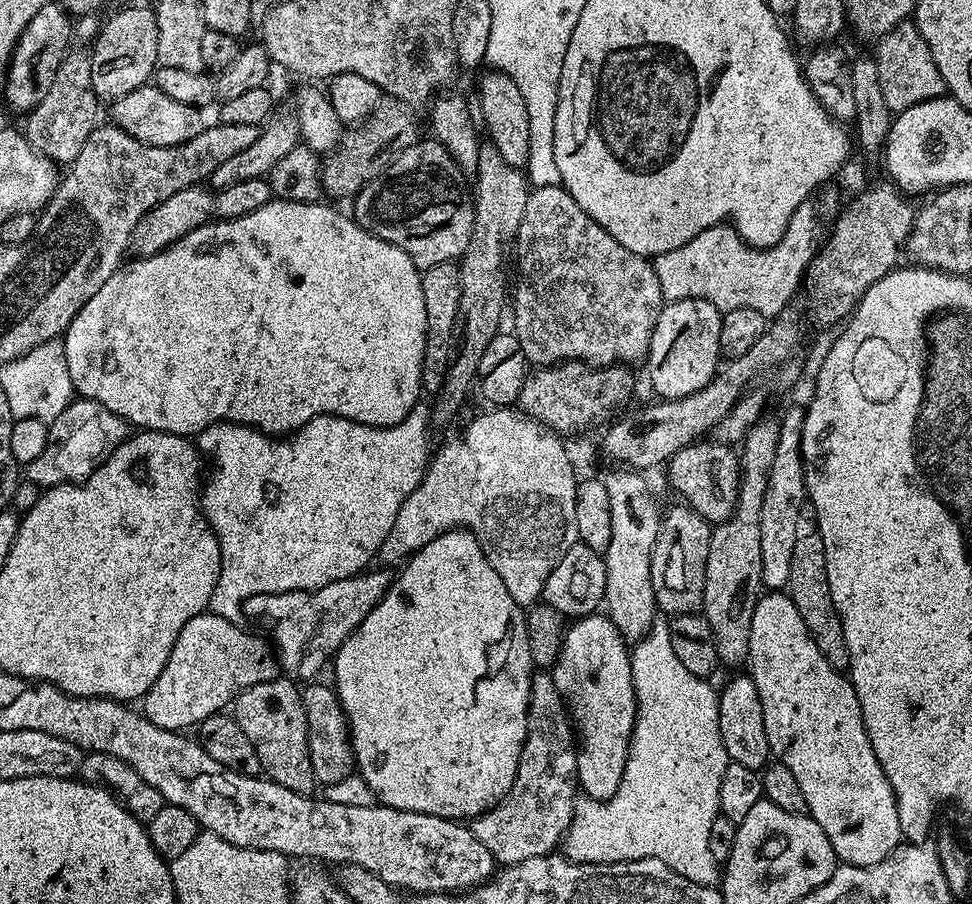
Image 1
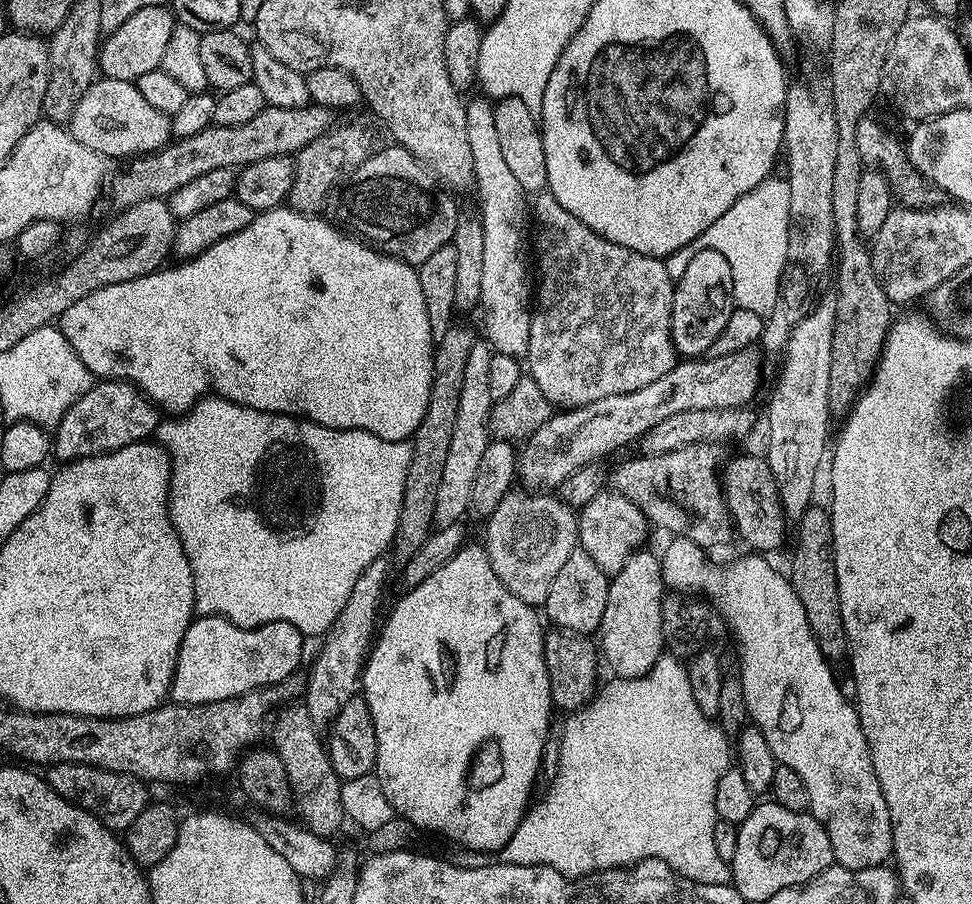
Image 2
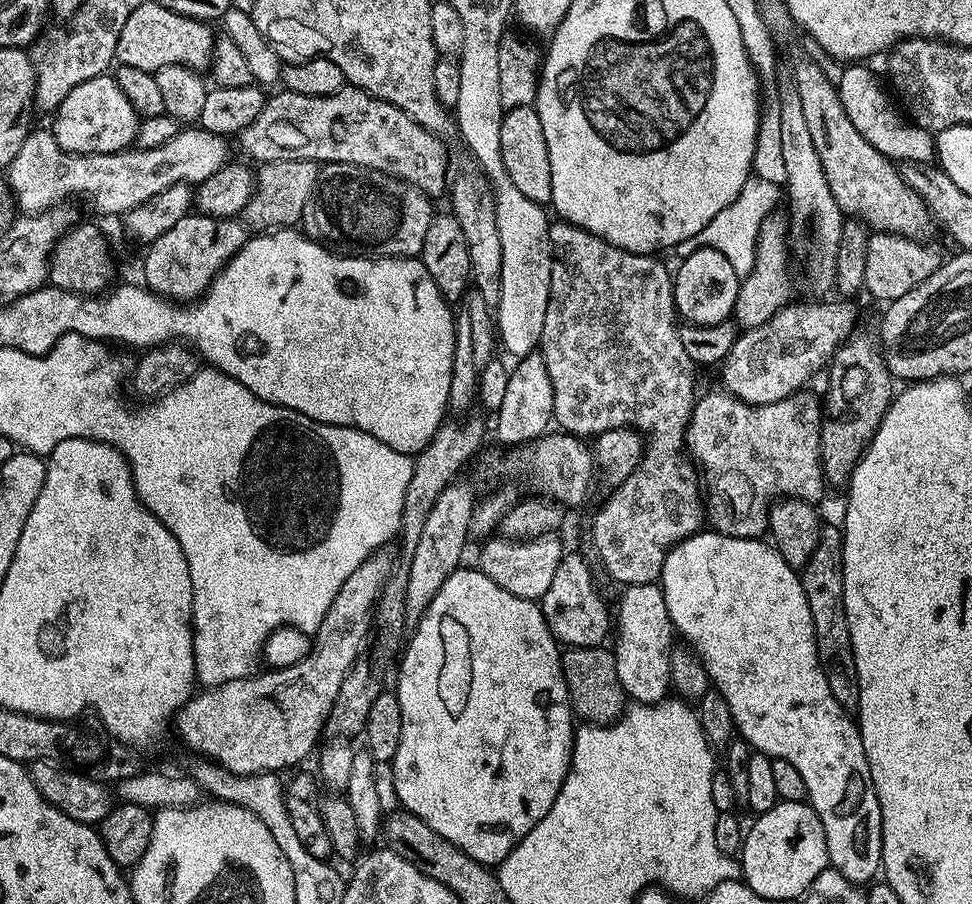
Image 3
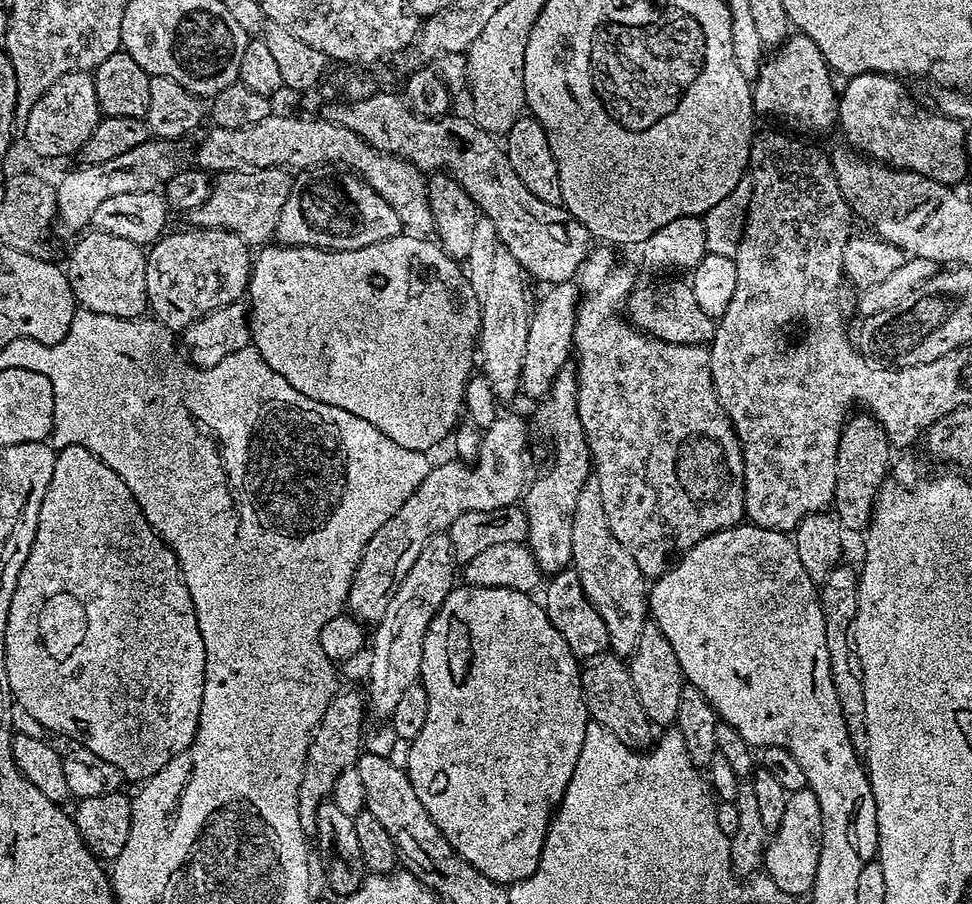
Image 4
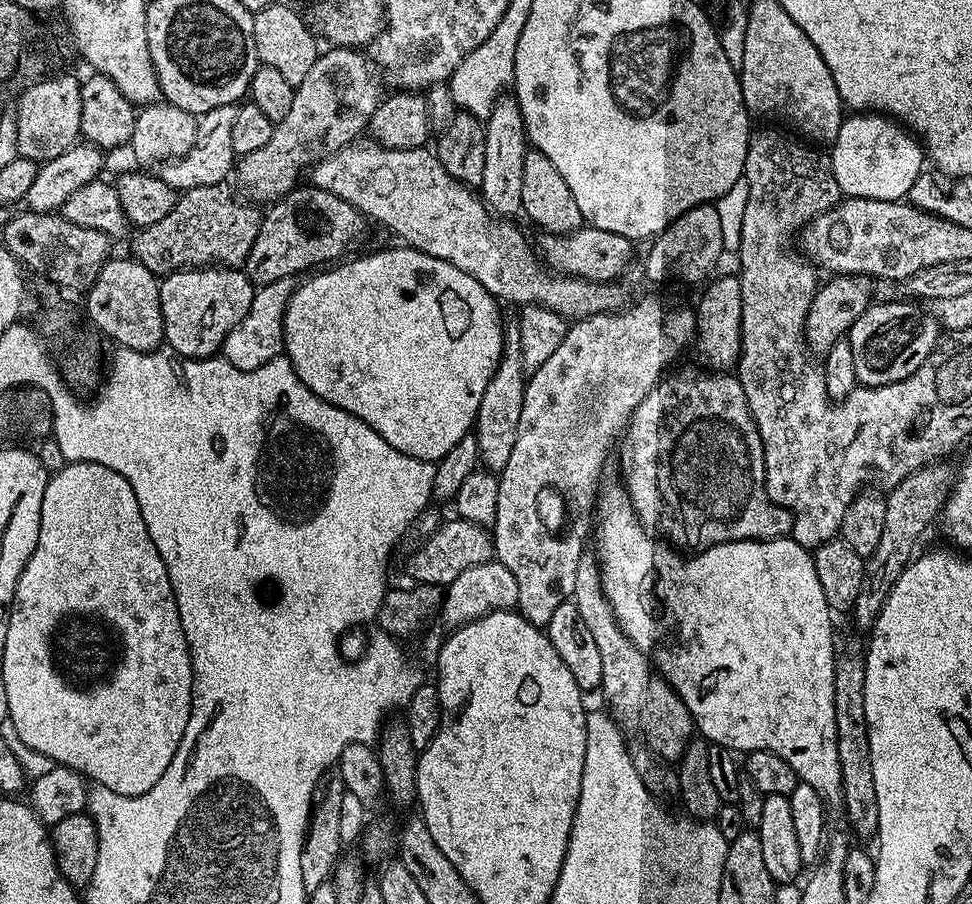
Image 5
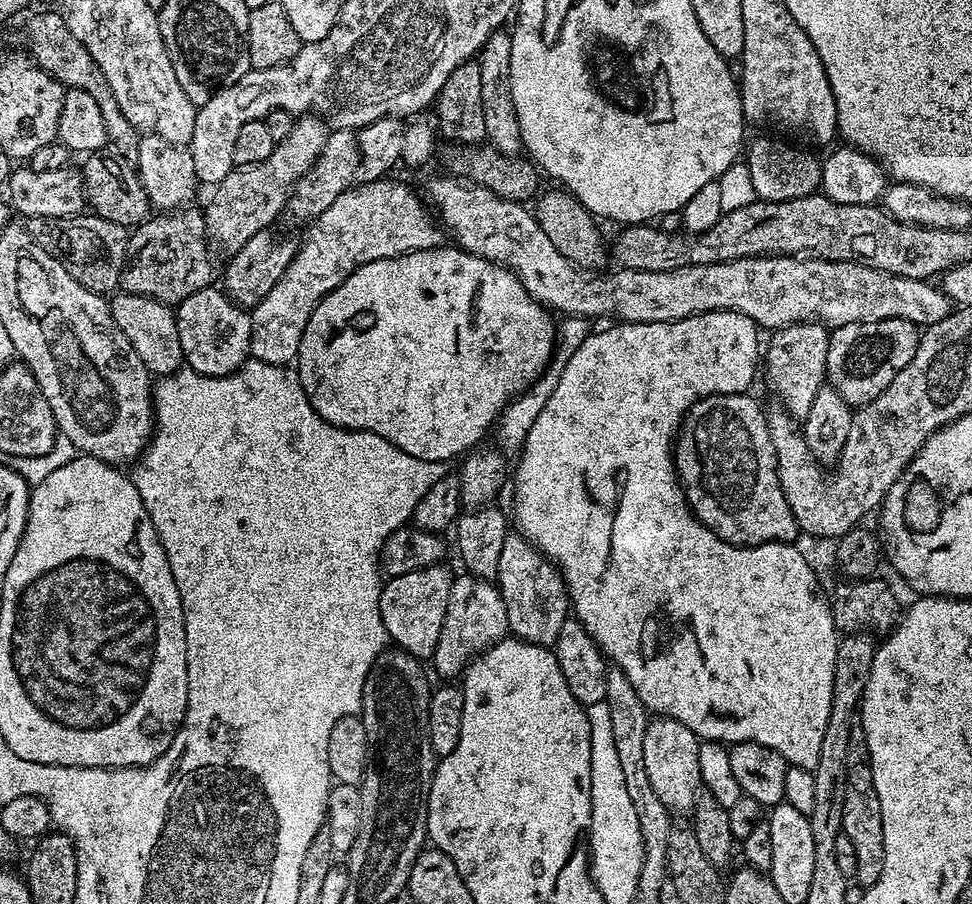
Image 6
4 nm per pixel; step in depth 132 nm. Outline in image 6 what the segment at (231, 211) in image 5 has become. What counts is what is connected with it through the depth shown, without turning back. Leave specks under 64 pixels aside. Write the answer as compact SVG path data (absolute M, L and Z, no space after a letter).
M185 206L153 215L131 233L130 252L134 259L121 274L119 287L130 294L142 294L175 306L191 292L213 287L218 264L216 268L211 251L204 214L199 207Z

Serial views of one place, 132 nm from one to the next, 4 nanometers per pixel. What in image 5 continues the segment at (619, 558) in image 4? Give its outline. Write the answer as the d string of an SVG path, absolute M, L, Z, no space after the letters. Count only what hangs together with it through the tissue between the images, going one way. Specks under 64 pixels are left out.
M585 554L578 562L578 574L574 581L571 603L576 605L578 614L582 614L582 622L586 622L598 651L602 658L602 682L598 689L599 695L604 695L607 711L621 729L633 730L640 727L642 701L646 694L646 686L654 678L654 669L647 655L626 638L622 626L614 618L614 610L602 590L600 566L592 554Z

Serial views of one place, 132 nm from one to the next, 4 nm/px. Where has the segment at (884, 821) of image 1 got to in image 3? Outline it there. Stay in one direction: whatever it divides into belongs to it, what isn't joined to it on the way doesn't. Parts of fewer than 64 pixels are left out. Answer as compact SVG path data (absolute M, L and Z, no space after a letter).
M701 530L694 536L687 536L681 544L669 552L664 569L660 571L659 583L664 589L666 598L666 610L670 610L673 629L680 632L690 647L700 656L704 668L708 672L711 687L720 692L730 708L730 714L735 724L735 731L739 739L745 740L749 749L771 756L773 760L785 760L790 766L795 766L798 774L806 781L808 791L807 803L820 815L822 826L826 830L826 846L828 847L828 862L836 872L846 878L851 884L864 886L873 879L872 875L879 873L882 868L882 810L878 806L878 794L872 785L870 778L870 766L866 762L866 750L862 746L860 729L857 721L852 720L846 709L830 694L830 682L826 682L826 674L818 658L818 646L814 634L814 618L810 614L810 602L806 602L806 590L802 590L797 569L788 565L786 558L778 554L778 550L771 543L757 538L747 540L746 538L734 538L726 536L723 532L715 530Z

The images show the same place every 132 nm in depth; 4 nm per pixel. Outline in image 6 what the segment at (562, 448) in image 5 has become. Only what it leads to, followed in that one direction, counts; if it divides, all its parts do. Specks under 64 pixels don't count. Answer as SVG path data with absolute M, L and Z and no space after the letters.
M509 534L502 542L502 555L498 557L494 583L506 602L509 633L515 639L531 644L555 645L562 622L570 618L568 588L559 568L529 540L519 534Z

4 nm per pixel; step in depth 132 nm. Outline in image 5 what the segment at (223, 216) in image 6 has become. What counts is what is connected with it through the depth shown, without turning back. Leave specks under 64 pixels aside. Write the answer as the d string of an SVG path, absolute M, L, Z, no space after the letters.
M332 46L327 50L329 52L321 51L317 55L314 66L310 66L310 74L295 85L293 105L282 122L275 125L266 146L235 161L235 187L249 201L266 200L266 203L273 204L291 192L299 183L302 167L324 160L352 143L367 129L374 110L379 106L381 81L378 69L369 57L355 48Z

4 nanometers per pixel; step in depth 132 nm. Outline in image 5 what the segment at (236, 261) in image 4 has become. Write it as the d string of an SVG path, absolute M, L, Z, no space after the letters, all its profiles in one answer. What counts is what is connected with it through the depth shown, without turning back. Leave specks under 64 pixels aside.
M209 266L171 272L160 280L162 326L167 347L175 355L189 356L191 360L215 357L224 347L226 334L246 318L255 293L248 273L240 268Z

